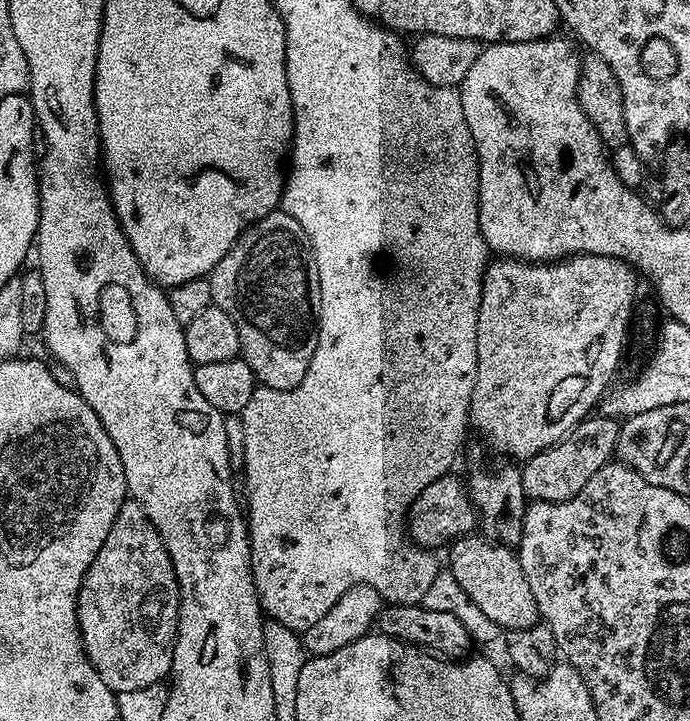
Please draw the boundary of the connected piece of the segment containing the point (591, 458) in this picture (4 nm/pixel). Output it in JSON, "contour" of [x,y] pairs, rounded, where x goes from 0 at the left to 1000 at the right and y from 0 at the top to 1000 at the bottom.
{"contour":[[[868,574],[854,576],[832,598],[823,601],[816,610],[804,616],[800,621],[793,621],[790,627],[781,627],[778,632],[771,632],[757,649],[757,674],[759,687],[767,695],[797,699],[812,699],[816,693],[829,693],[872,652],[875,644],[883,642],[893,632],[893,614],[899,612],[899,588],[886,577]]]}

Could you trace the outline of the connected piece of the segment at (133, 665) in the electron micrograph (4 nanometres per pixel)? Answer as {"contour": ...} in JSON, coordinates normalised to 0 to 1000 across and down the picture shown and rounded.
{"contour":[[[190,691],[181,692],[180,700],[171,707],[171,718],[165,718],[159,730],[159,741],[154,741],[154,752],[148,763],[142,763],[133,784],[125,791],[116,822],[110,825],[110,856],[116,864],[116,886],[122,890],[122,904],[136,924],[136,929],[142,929],[148,946],[154,946],[154,951],[159,951],[162,960],[172,963],[188,957],[203,957],[245,942],[249,931],[249,903],[255,895],[255,871],[261,865],[261,810],[255,804],[255,792],[238,748],[229,741],[229,735],[220,727],[220,720],[212,713],[212,707],[206,707],[200,695]]]}

